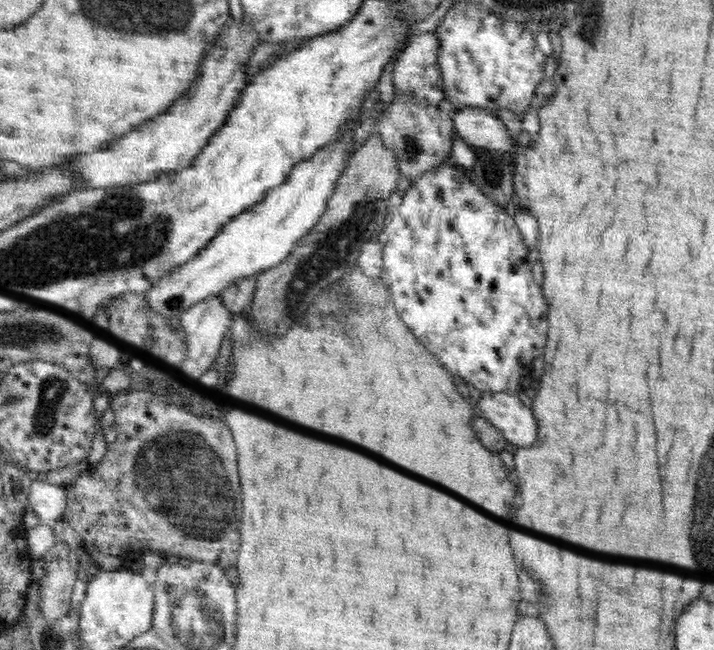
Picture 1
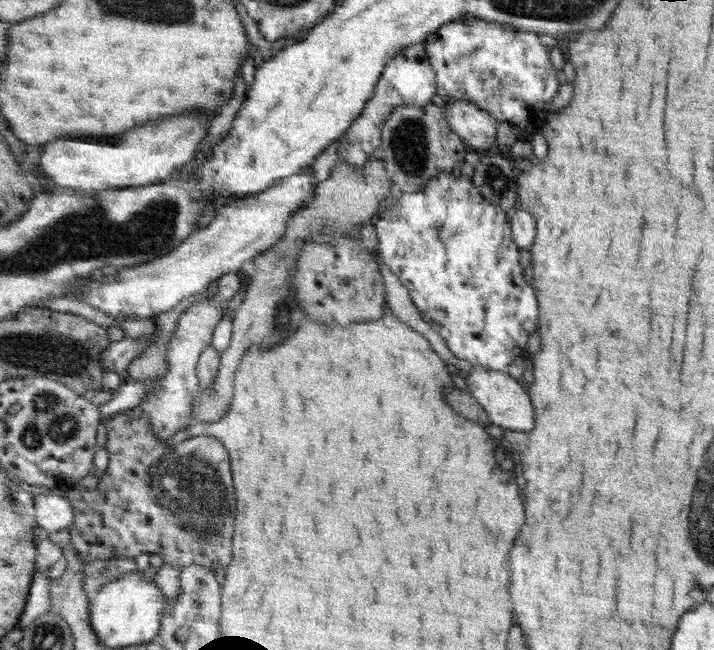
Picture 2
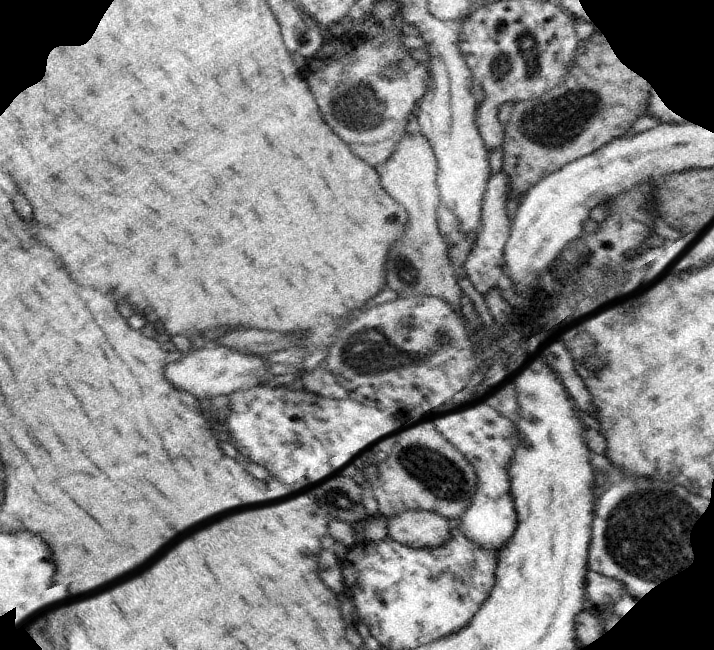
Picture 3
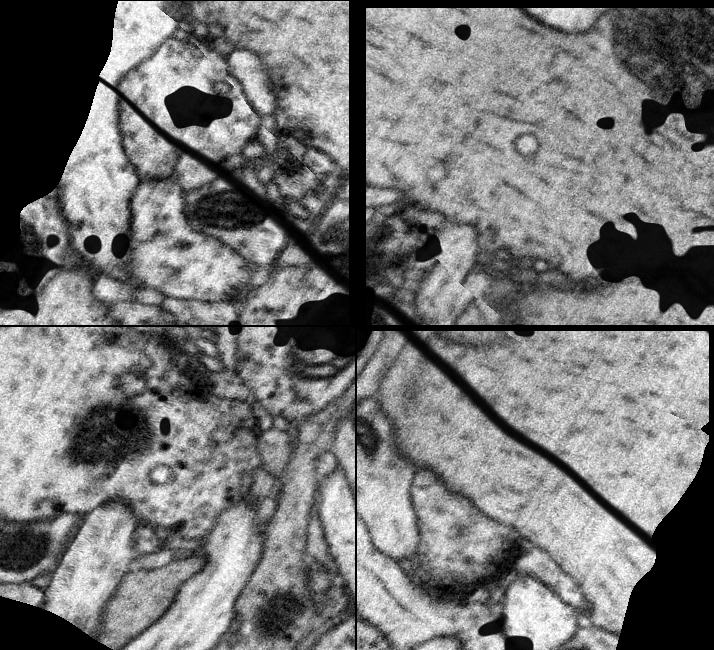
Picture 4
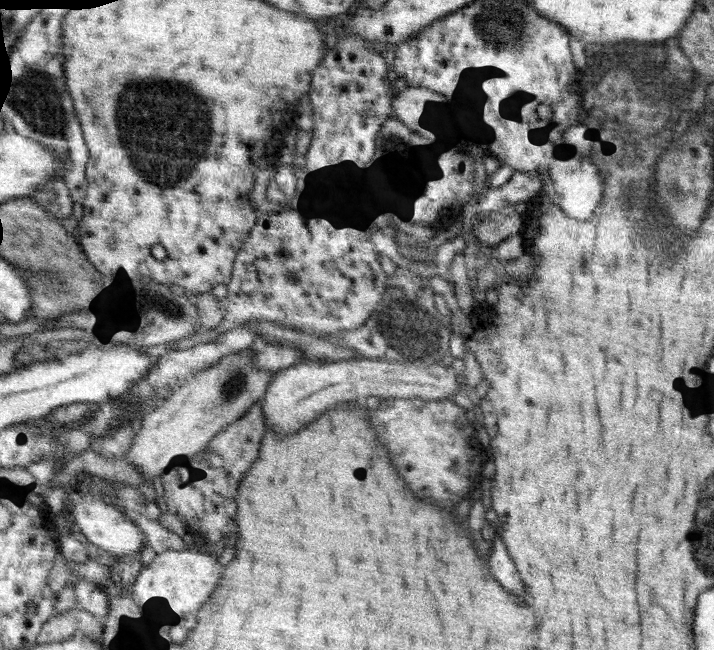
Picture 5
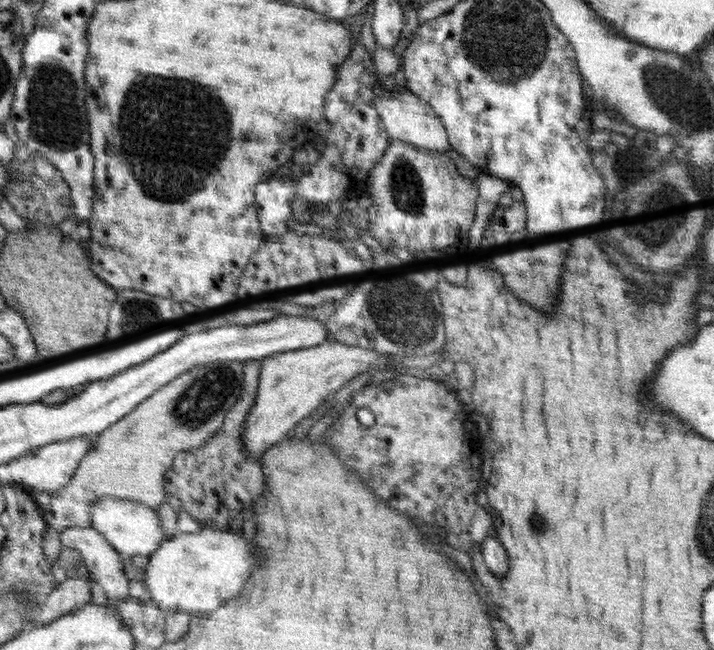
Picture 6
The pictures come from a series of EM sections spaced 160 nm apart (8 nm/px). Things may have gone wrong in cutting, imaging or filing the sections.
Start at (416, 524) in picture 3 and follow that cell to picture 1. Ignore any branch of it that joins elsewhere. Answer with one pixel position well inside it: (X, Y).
(483, 130)

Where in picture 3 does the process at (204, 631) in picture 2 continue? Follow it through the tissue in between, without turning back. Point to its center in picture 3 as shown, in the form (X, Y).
(299, 39)

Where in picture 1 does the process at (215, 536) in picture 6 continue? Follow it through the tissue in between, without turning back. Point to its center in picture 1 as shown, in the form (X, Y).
(117, 608)

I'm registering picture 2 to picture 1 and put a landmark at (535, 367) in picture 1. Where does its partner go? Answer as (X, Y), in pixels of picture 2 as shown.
(539, 357)

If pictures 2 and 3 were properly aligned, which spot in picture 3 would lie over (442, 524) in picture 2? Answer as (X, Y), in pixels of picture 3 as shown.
(155, 241)

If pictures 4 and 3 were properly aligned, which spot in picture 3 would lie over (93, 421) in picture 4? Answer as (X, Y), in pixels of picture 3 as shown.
(644, 345)

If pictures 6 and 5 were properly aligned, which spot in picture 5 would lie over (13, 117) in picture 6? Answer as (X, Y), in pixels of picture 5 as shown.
(12, 111)

